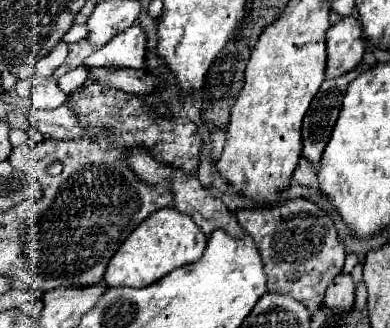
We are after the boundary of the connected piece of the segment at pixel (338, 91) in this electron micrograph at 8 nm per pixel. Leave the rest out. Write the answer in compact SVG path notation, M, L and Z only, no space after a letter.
M360 63L358 67L354 67L352 71L344 73L342 77L336 79L326 79L320 87L320 91L316 93L314 101L310 103L310 109L304 117L302 123L302 145L304 145L304 157L318 165L324 145L328 143L328 137L332 133L332 127L338 119L340 107L342 107L342 99L346 95L346 87L350 81L354 81L354 77L358 77L360 73L368 71L372 65L370 63Z

